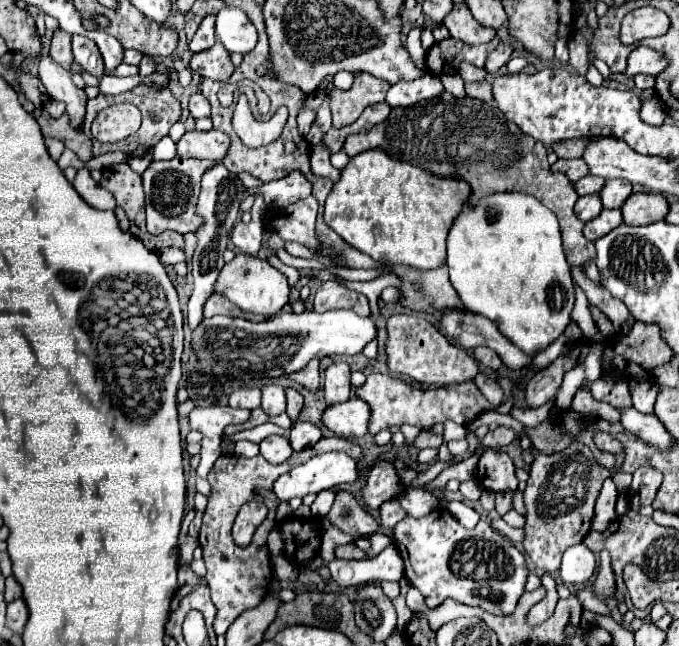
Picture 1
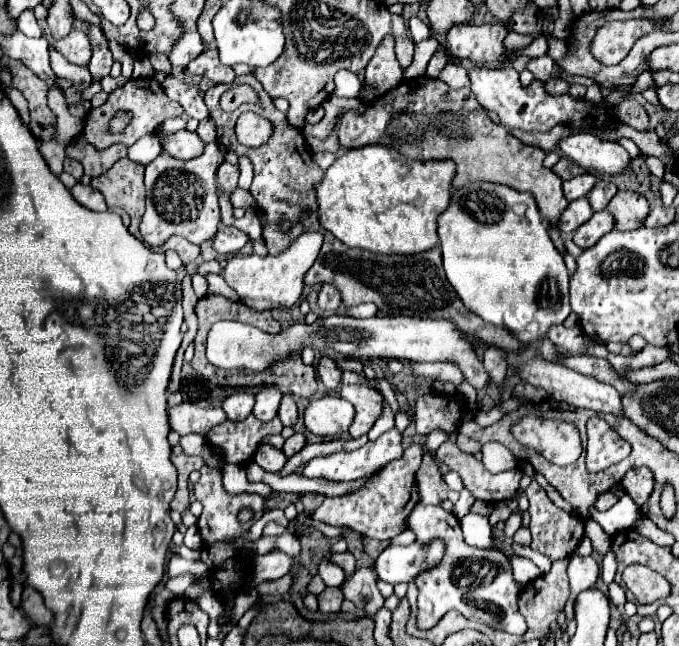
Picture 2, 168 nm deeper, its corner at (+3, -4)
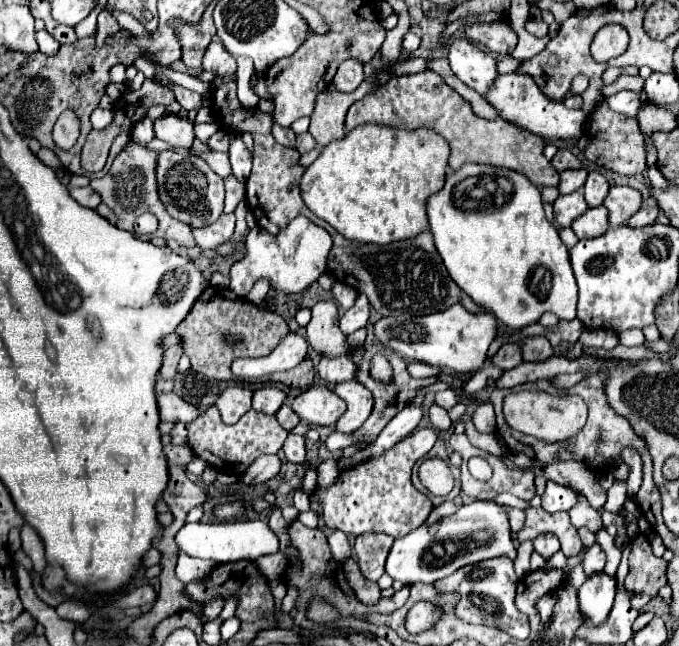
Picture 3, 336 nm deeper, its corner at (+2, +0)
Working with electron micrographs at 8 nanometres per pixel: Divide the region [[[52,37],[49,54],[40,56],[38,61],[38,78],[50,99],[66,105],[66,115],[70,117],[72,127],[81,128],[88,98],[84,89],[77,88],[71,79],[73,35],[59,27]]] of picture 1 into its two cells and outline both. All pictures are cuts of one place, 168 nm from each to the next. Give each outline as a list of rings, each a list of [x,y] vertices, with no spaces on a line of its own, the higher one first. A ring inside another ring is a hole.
[[[61,27],[55,30],[52,40],[50,41],[49,55],[56,64],[62,68],[70,69],[71,63],[74,62],[72,56],[72,34],[63,31]]]
[[[49,54],[40,56],[38,63],[38,78],[44,85],[48,97],[64,103],[66,115],[70,117],[72,127],[81,128],[88,102],[84,89],[77,88],[71,79],[70,69],[56,64]]]

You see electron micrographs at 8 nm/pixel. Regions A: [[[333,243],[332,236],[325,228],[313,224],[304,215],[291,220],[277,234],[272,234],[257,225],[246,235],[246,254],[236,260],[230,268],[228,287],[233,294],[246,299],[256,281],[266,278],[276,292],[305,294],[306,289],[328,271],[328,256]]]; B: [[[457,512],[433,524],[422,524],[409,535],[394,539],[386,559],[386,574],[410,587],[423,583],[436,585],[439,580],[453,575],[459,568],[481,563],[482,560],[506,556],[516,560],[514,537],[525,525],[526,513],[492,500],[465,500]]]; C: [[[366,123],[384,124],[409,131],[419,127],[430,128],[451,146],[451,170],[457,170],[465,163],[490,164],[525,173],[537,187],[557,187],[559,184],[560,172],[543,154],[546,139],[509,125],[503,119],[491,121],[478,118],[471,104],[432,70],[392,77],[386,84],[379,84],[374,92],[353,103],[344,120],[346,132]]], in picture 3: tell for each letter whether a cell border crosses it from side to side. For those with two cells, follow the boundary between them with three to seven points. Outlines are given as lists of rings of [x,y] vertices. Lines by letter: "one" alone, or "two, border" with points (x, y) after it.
A: one
B: two, border (503, 506), (508, 518), (508, 526), (514, 536)
C: one

